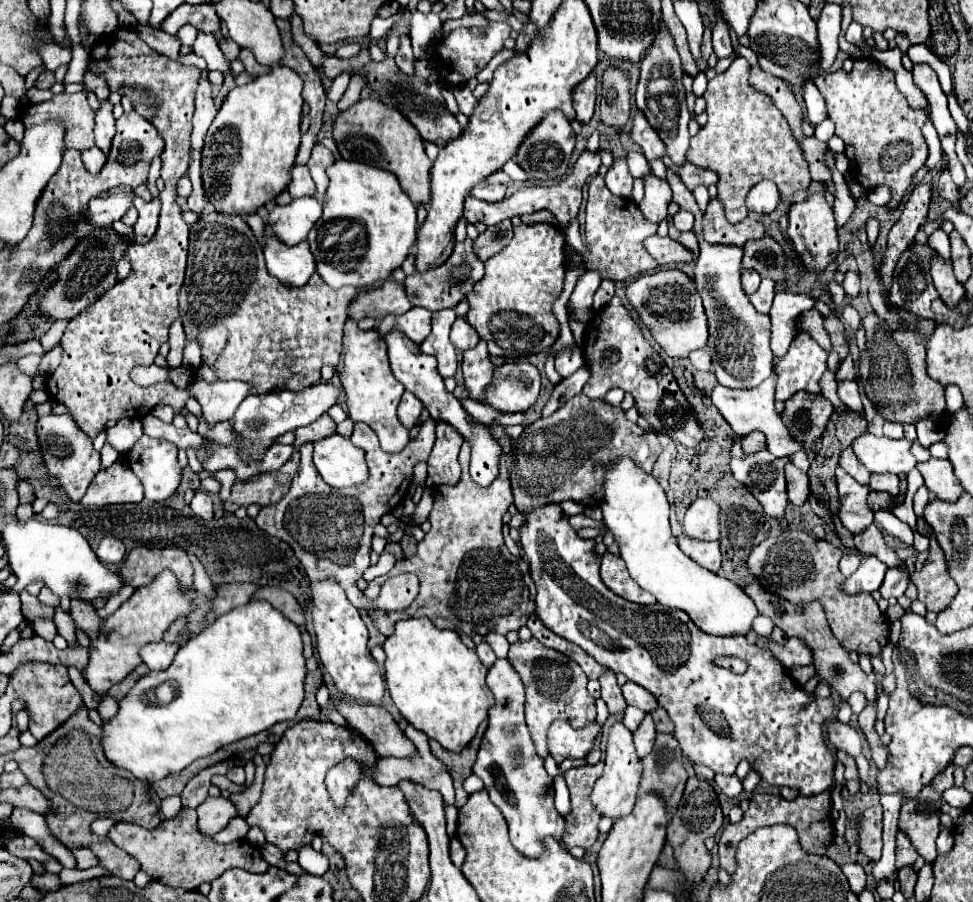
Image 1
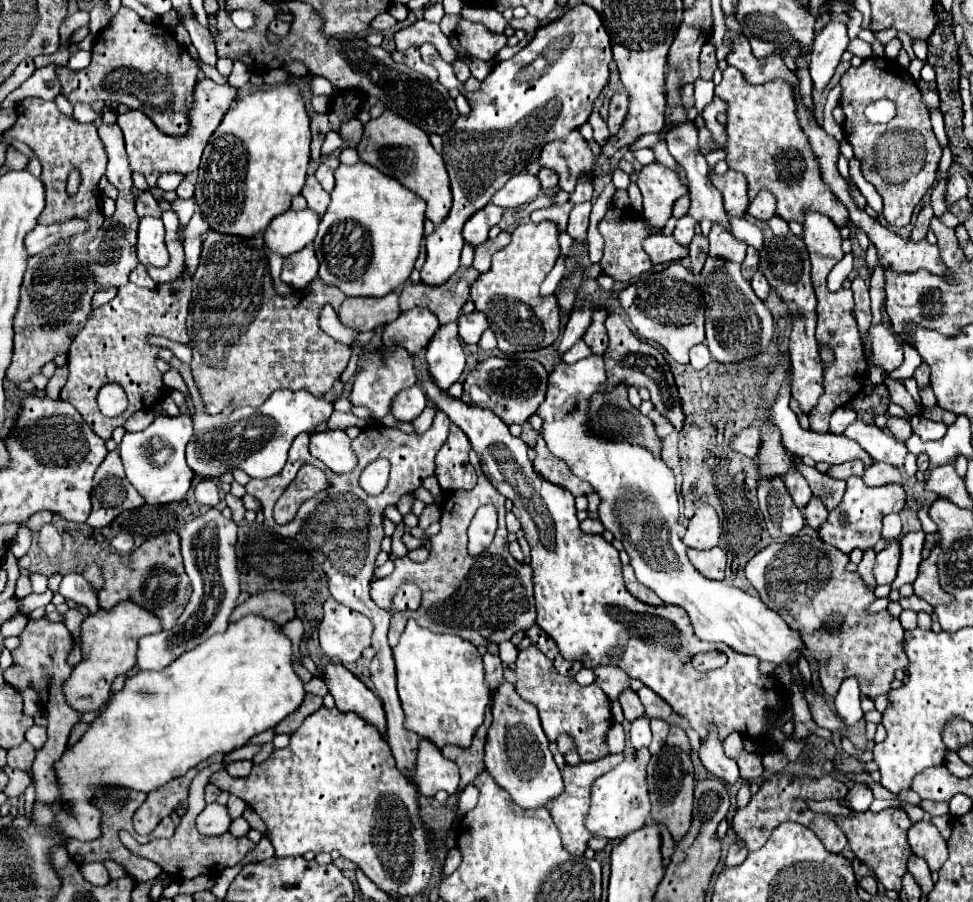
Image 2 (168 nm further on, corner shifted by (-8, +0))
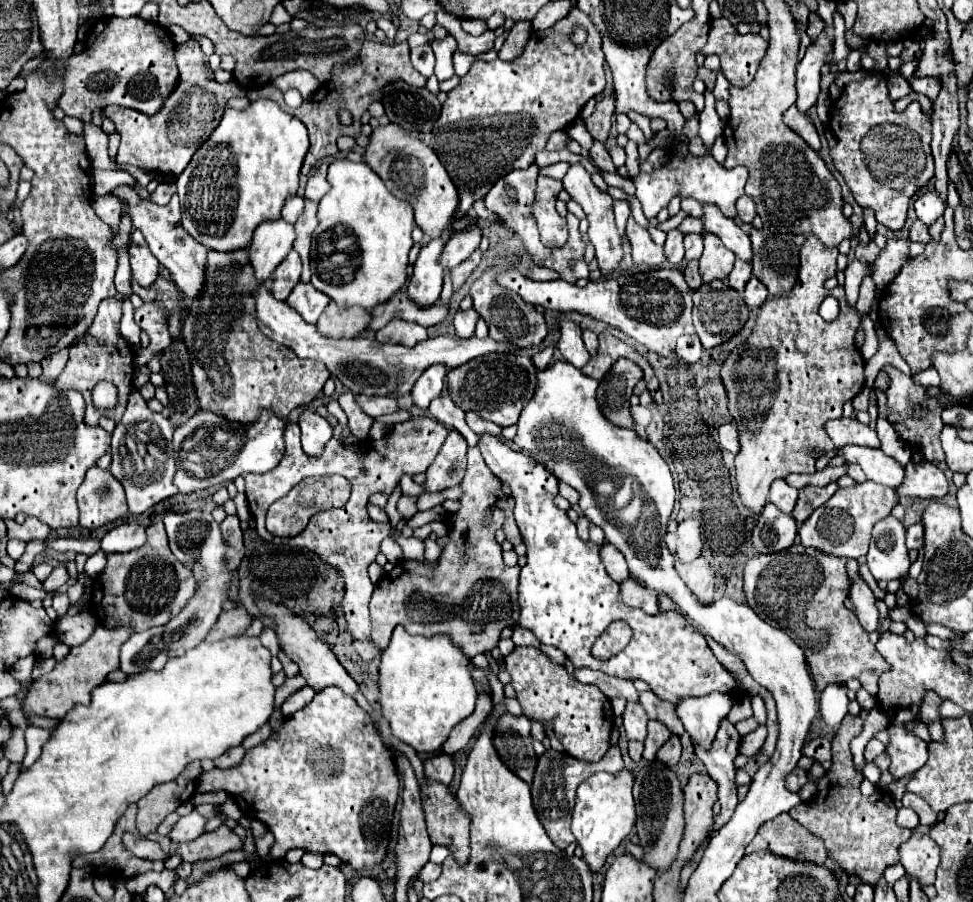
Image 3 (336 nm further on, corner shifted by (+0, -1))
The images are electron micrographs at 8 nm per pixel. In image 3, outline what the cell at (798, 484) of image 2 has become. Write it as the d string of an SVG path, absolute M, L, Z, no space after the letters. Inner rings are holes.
M777 480L771 484L771 494L769 494L769 502L775 504L781 512L785 514L791 514L793 512L793 506L797 502L797 492L795 488L791 488L787 482L783 480Z

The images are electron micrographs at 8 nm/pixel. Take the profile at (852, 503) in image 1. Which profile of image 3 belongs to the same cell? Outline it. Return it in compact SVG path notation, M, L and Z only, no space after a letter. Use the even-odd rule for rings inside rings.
M863 482L851 488L839 488L825 506L819 506L799 528L799 538L803 546L813 546L825 554L859 558L867 554L871 528L881 518L889 516L897 504L897 494L893 488L873 482Z

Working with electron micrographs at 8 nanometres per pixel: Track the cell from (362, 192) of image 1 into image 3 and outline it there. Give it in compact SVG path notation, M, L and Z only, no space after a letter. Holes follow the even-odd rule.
M345 158L331 162L327 182L331 184L331 190L319 202L319 224L313 232L311 242L311 284L343 308L373 308L367 304L383 304L407 280L407 256L413 246L413 210L405 200L395 198L383 184L383 180L365 162L351 162Z

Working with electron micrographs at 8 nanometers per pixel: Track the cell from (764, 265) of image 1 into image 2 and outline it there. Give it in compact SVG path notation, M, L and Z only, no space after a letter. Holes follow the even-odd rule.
M749 247L747 249L747 257L743 261L743 277L749 281L753 277L753 273L757 271L757 265L759 265L759 253L755 247Z

